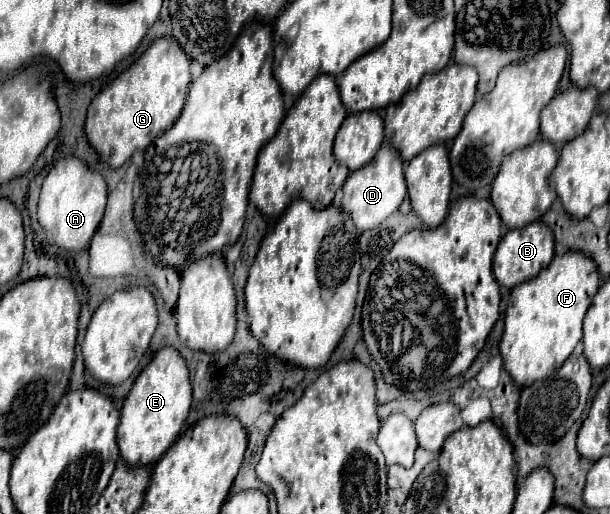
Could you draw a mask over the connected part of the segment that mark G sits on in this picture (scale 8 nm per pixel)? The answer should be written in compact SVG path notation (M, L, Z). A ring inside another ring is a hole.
M170 38L154 40L150 44L150 48L138 58L138 62L132 64L126 72L122 72L108 88L104 88L92 100L92 104L88 108L84 132L86 132L90 146L96 150L100 162L108 164L110 168L120 168L122 164L126 164L126 160L136 150L146 150L158 134L166 132L174 124L174 120L178 120L182 106L186 102L188 86L190 86L190 60L188 60L188 56L184 56L184 52L180 52L180 46L176 44L176 40L170 40Z

